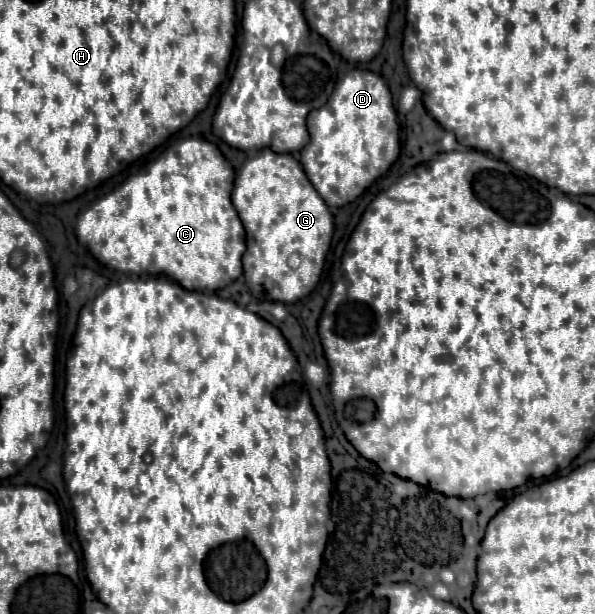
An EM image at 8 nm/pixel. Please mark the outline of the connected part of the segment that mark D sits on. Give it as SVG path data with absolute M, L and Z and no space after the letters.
M352 70L334 88L326 106L308 114L310 144L300 162L328 206L344 206L356 200L400 154L400 128L392 94L382 76L368 70Z

